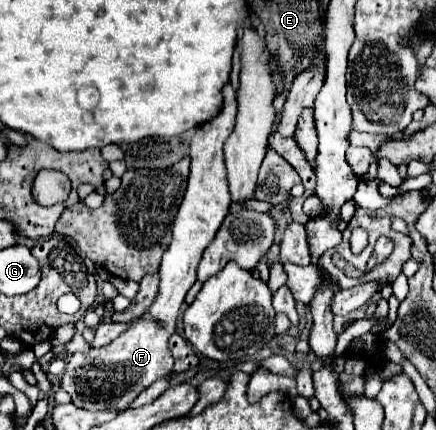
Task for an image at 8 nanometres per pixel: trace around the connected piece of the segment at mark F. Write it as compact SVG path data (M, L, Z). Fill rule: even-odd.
M231 84L223 88L223 108L215 120L203 122L189 140L191 148L191 174L187 192L179 206L173 222L173 240L159 268L159 292L151 308L141 314L141 320L133 322L125 332L121 332L109 346L91 348L87 352L77 352L69 358L59 386L71 396L71 402L79 408L93 412L113 410L123 412L129 404L155 380L169 374L173 368L173 356L167 348L169 338L175 334L175 320L189 289L197 280L197 266L201 262L203 250L215 238L223 218L231 206L231 194L227 186L227 172L223 162L223 144L233 132L237 114L235 90Z

